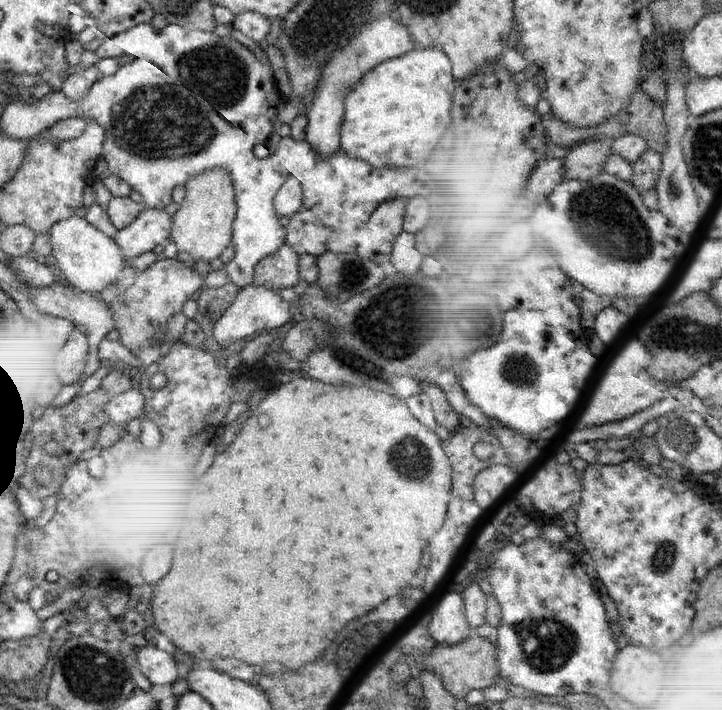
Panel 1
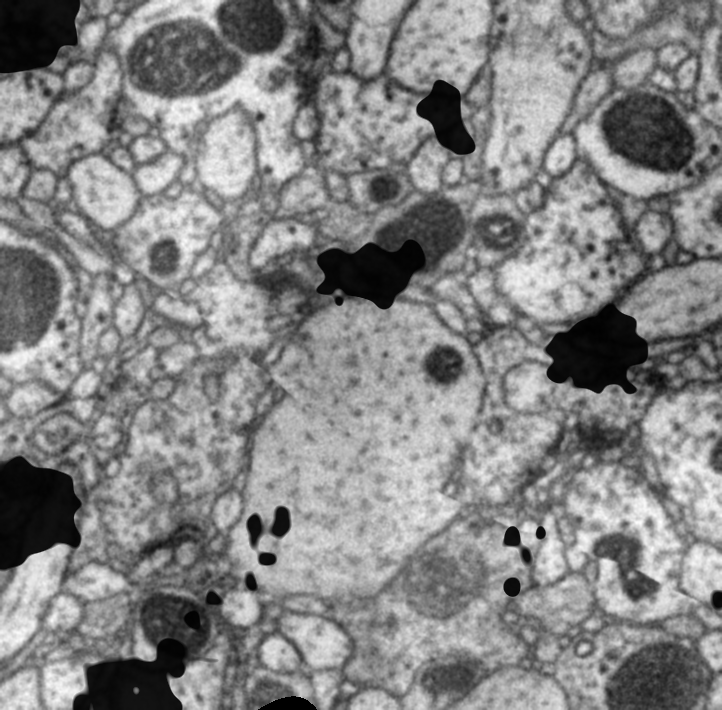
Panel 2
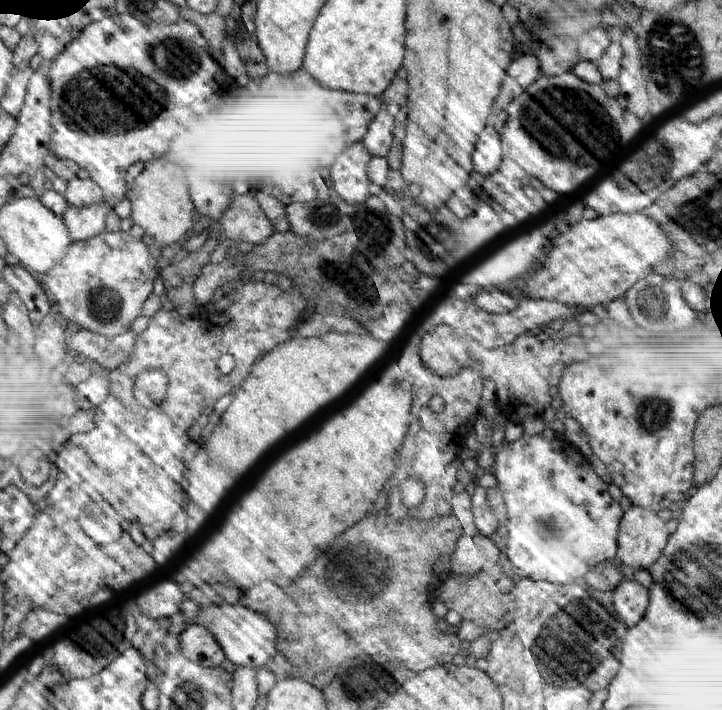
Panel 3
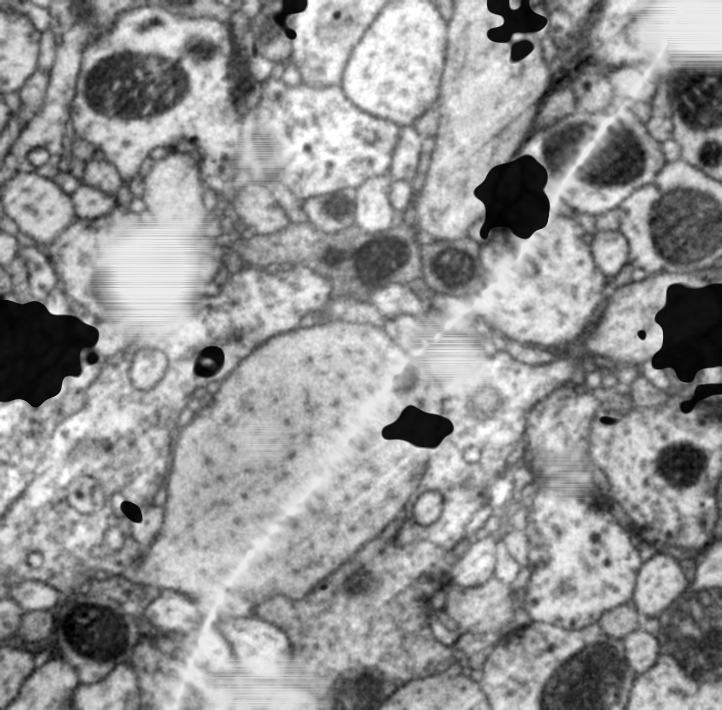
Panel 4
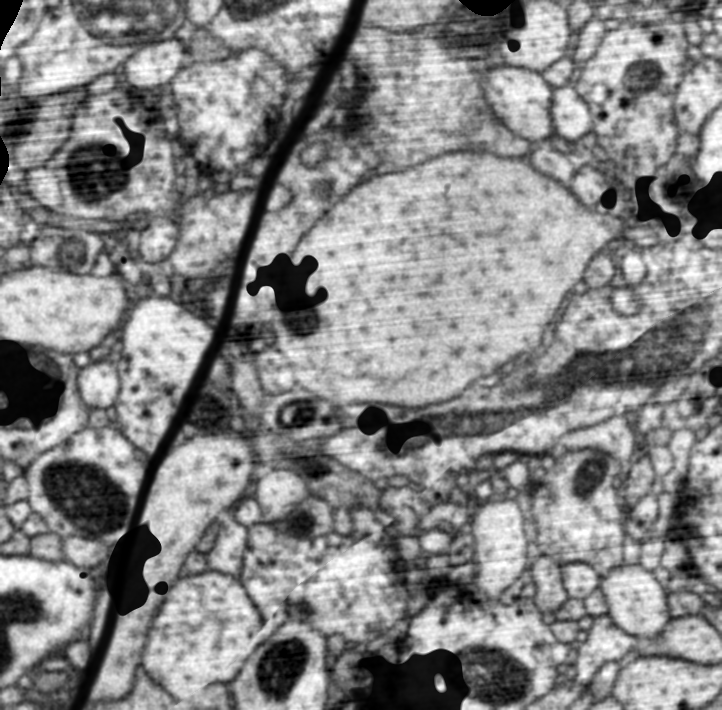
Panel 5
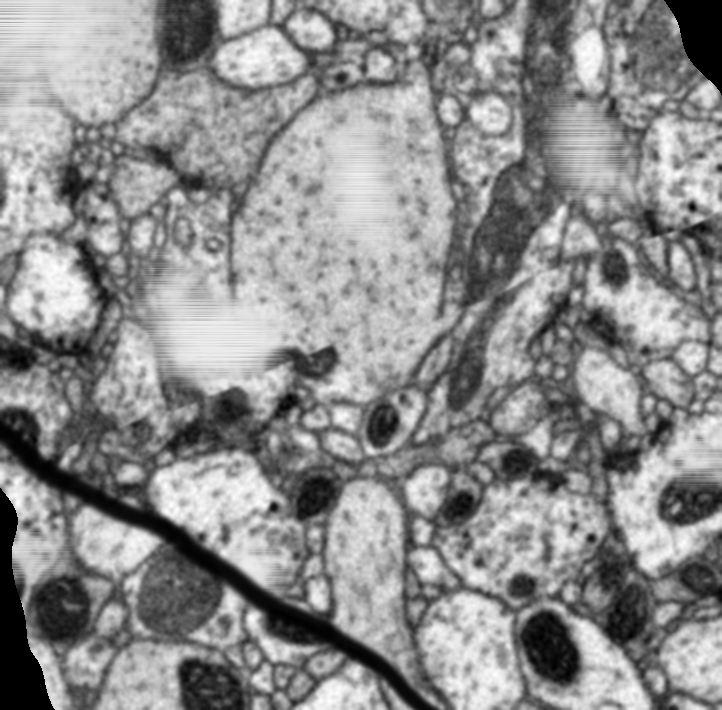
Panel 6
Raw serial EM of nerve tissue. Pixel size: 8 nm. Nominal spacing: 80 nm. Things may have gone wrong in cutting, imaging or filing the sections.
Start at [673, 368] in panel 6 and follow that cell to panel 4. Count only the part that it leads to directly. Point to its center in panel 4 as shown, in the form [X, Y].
[100, 174]

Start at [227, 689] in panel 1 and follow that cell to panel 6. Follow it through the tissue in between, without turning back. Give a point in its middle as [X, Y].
[263, 57]

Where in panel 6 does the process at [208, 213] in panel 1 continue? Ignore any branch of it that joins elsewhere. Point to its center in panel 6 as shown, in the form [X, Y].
[598, 381]

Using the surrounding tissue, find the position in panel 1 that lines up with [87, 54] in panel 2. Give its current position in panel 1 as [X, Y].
[70, 111]

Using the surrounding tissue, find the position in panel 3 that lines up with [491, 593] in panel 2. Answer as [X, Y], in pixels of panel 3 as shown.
[415, 586]

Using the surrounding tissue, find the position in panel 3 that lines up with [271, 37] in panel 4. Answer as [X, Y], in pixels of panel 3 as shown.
[245, 43]

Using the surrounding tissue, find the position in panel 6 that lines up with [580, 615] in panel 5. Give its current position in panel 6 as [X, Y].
[715, 382]

